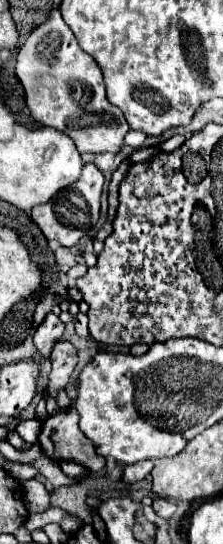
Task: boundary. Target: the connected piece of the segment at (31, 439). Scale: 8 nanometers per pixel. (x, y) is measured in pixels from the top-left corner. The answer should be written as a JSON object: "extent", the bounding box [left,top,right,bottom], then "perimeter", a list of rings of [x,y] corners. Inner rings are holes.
{"extent":[16,419,40,443],"perimeter":[[[38,419],[18,421],[16,433],[18,433],[24,441],[28,441],[28,443],[36,443],[36,441],[38,441],[38,433],[40,433],[40,421],[38,421]]]}

